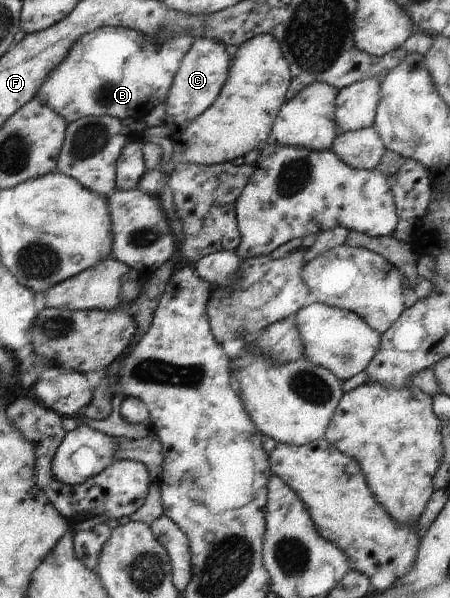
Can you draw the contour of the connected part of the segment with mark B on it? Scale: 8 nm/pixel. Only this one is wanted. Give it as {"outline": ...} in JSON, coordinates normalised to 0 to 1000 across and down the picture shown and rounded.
{"outline":[[[229,45],[198,52],[182,57],[153,79],[144,97],[104,122],[84,144],[80,162],[136,192],[149,206],[229,192],[260,196],[271,202],[276,197],[316,201],[340,179],[367,171],[402,95],[411,94],[431,67],[427,55],[404,55],[353,75],[338,62],[324,62],[280,45]]]}

